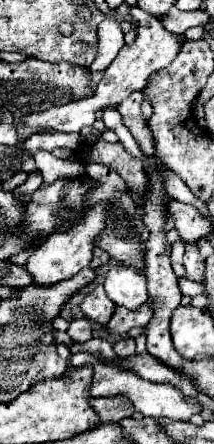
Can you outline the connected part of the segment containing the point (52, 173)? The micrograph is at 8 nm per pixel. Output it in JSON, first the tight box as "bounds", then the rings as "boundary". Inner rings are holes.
{"bounds":[34,151,86,187],"boundary":[[[38,151],[34,155],[34,161],[36,161],[36,167],[38,171],[42,173],[42,179],[44,179],[44,187],[52,185],[56,179],[62,179],[62,177],[78,177],[78,175],[84,175],[86,169],[82,167],[82,163],[78,159],[68,159],[68,161],[62,161],[58,157],[54,157],[52,153],[46,153],[46,151]]]}

